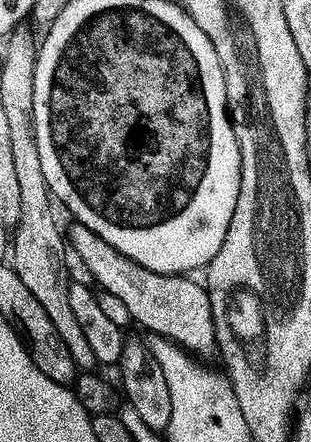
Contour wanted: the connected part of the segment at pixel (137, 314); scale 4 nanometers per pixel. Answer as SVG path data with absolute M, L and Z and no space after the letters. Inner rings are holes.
M73 223L68 231L68 244L83 266L112 298L124 305L124 310L152 336L168 338L171 342L196 356L216 350L216 329L207 289L189 275L151 272L137 261L130 260L98 236L92 229Z

